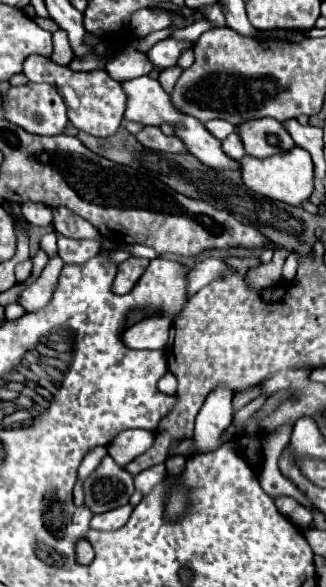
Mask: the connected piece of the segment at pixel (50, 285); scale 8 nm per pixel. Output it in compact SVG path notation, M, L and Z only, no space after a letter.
M53 255L43 273L39 275L39 279L35 279L31 285L27 285L21 293L19 293L19 305L25 307L25 311L37 311L41 309L43 305L49 303L49 297L55 289L55 283L57 283L57 275L61 273L63 269L63 259L59 255Z

